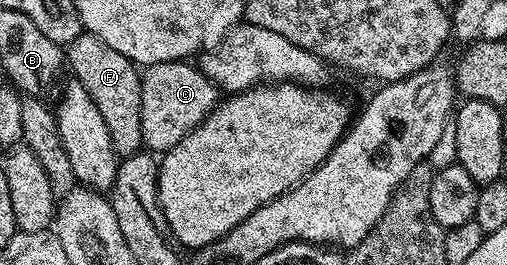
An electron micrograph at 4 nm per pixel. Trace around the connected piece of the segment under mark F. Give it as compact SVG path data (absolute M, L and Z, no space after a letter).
M83 34L65 49L65 59L72 71L73 79L80 81L84 90L96 102L96 110L104 117L108 126L108 138L112 138L112 146L119 157L135 156L143 147L140 130L140 94L142 93L142 77L139 69L124 54L112 50L100 38Z

